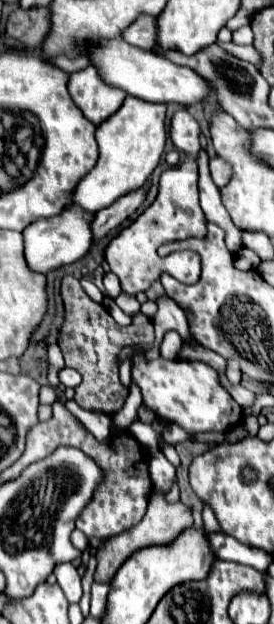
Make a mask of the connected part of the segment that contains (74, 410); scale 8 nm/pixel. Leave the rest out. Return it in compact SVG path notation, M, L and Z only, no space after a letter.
M66 400L65 407L95 436L100 442L108 442L110 437L109 415L82 409L72 400Z

